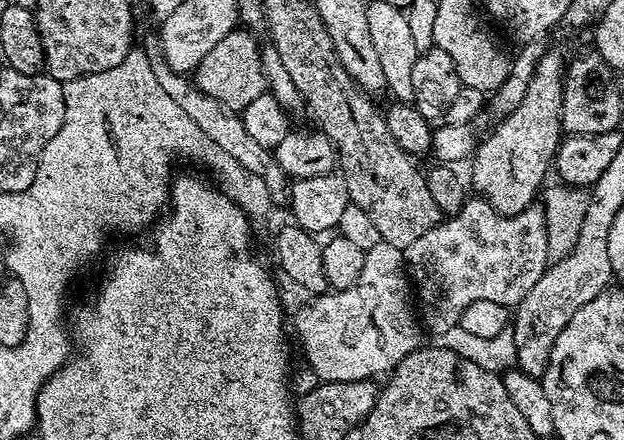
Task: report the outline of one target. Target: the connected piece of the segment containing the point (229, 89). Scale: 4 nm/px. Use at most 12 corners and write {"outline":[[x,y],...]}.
{"outline":[[248,30],[226,34],[194,73],[200,91],[237,114],[268,92]]}

